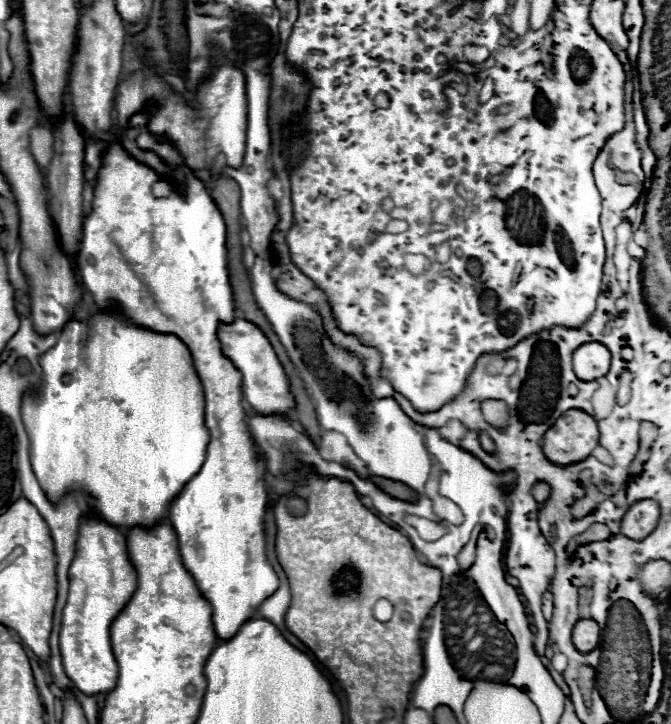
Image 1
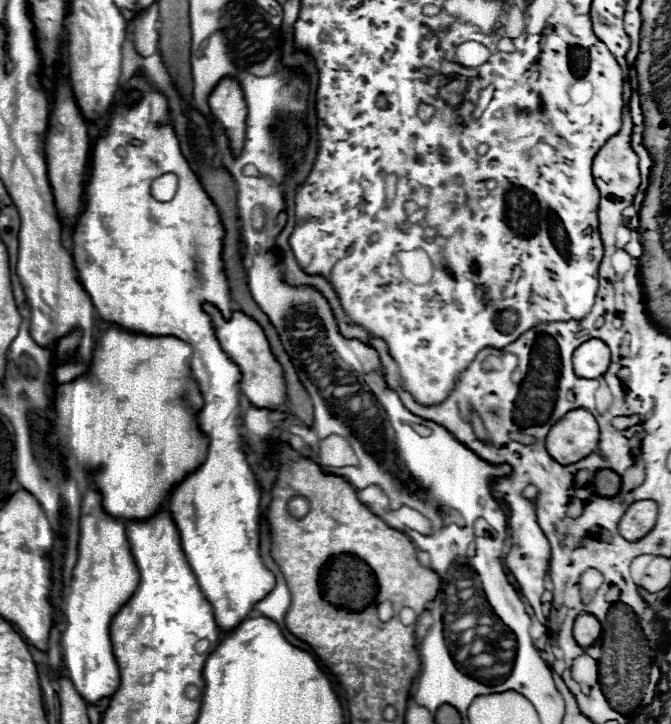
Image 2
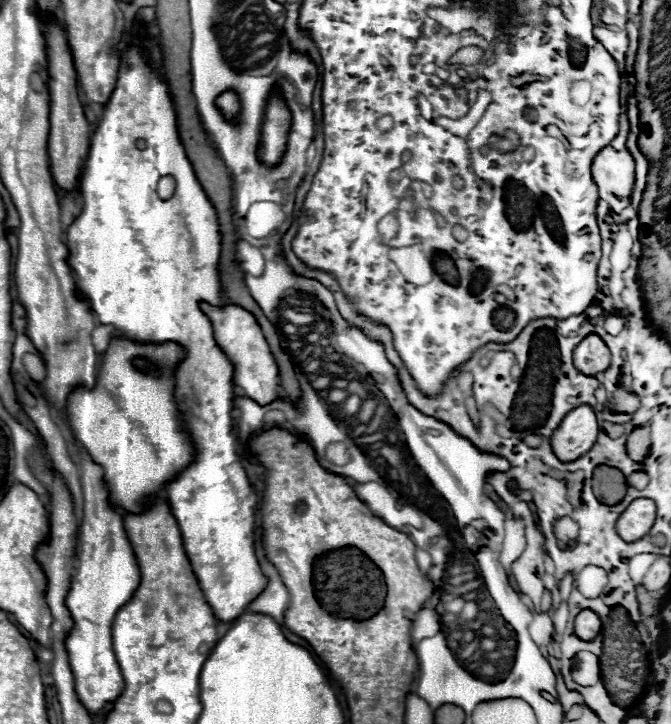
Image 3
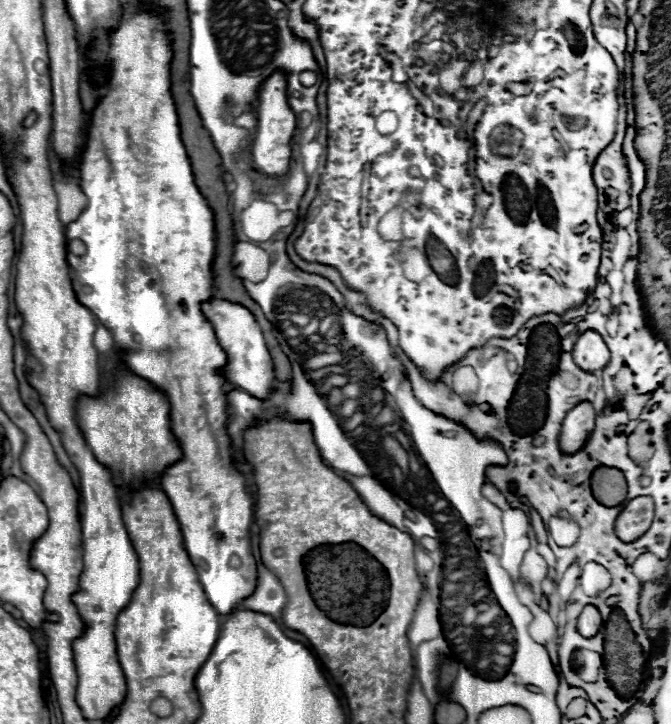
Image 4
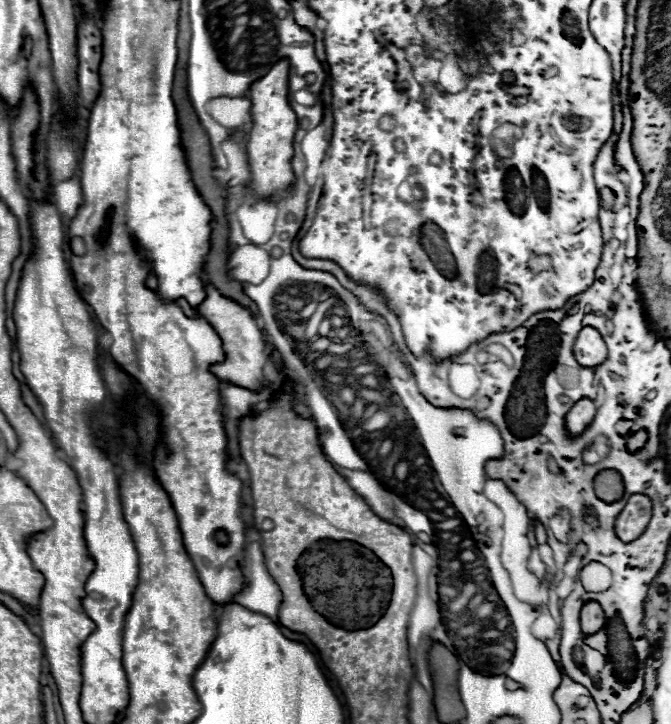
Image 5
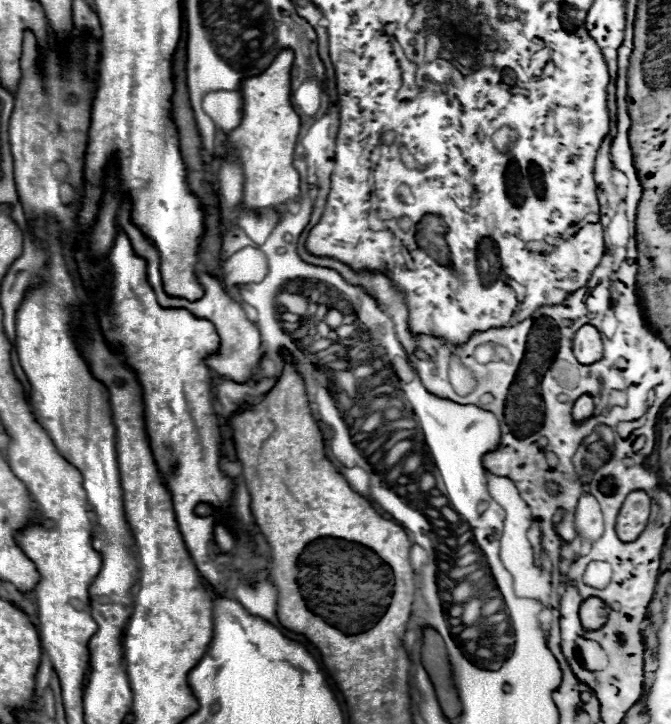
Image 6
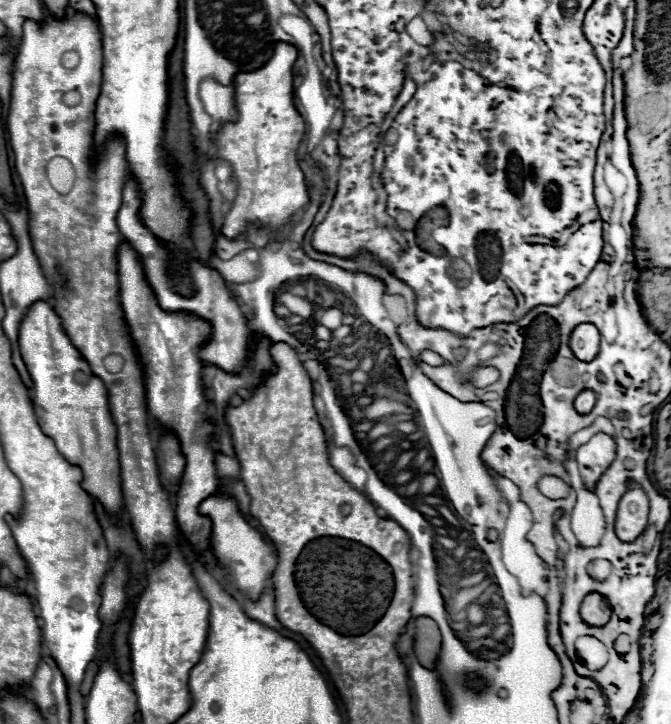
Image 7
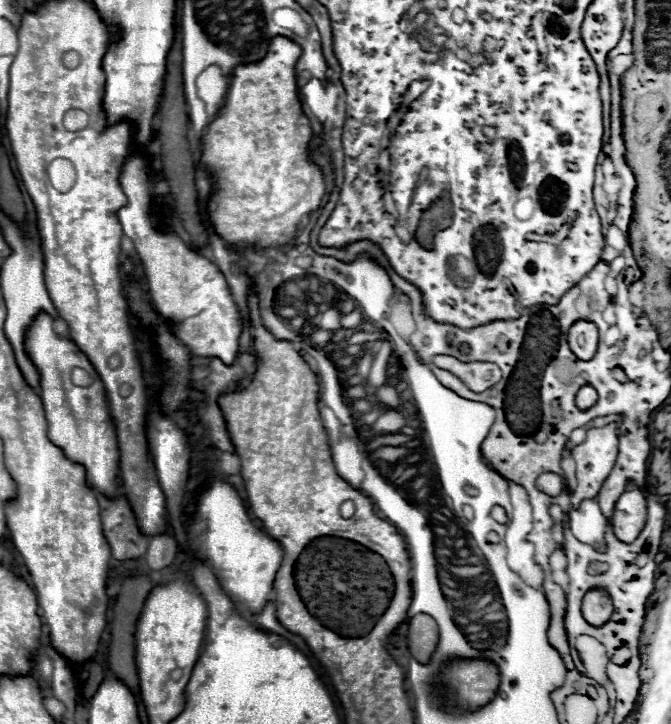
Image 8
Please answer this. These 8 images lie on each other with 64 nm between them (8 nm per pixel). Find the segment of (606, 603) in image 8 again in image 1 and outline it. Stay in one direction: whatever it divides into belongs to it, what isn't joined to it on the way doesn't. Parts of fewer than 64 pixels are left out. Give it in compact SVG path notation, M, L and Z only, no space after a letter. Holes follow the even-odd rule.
M580 618L572 630L572 642L578 652L590 652L600 644L600 626L592 618Z

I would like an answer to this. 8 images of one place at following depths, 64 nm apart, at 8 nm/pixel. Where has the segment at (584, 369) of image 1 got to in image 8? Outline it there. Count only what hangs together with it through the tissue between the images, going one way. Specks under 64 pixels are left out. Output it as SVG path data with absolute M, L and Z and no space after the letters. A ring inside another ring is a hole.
M578 320L568 330L568 344L580 360L590 360L598 350L598 328L594 322Z

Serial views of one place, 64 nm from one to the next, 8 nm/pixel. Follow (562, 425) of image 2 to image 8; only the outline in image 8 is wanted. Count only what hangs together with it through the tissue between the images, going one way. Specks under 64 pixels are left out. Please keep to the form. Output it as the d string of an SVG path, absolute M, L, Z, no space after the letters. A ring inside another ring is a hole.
M590 384L582 386L582 388L576 392L576 406L578 406L580 410L588 410L590 406L596 404L596 400L598 400L598 392L596 392L594 386L590 386Z

